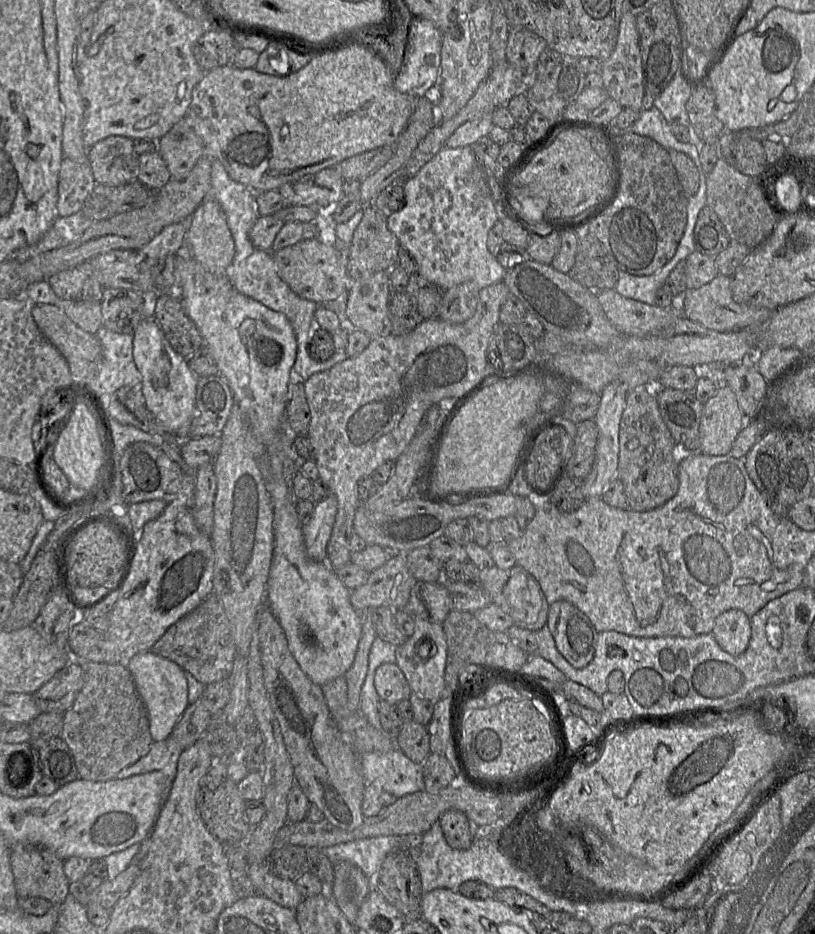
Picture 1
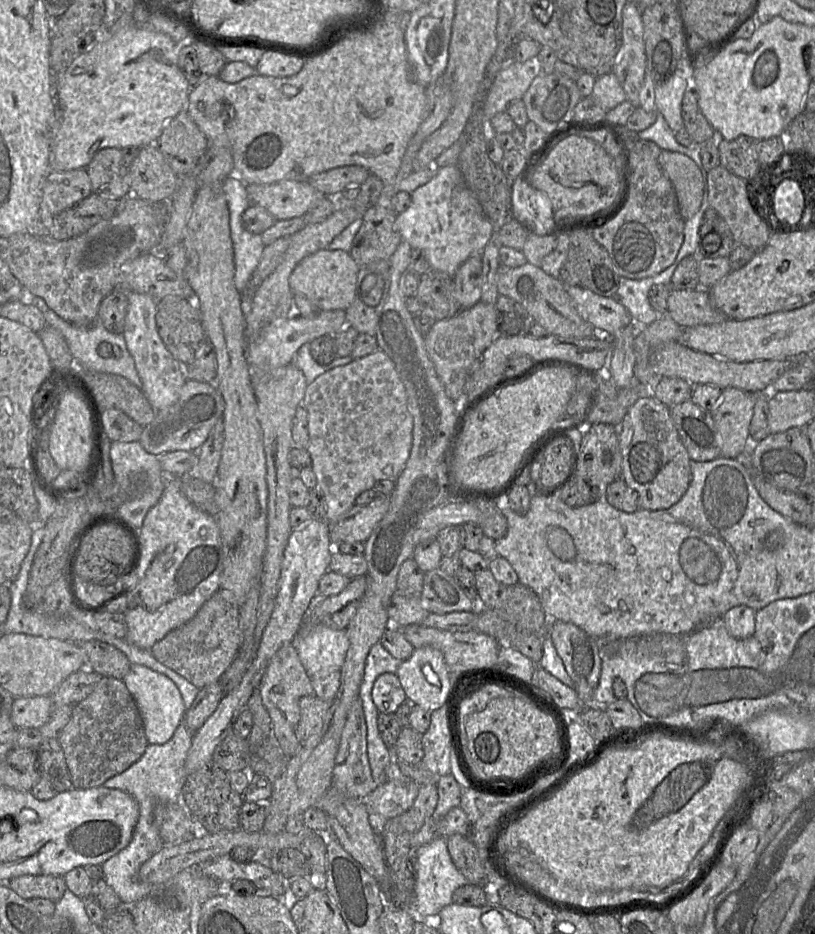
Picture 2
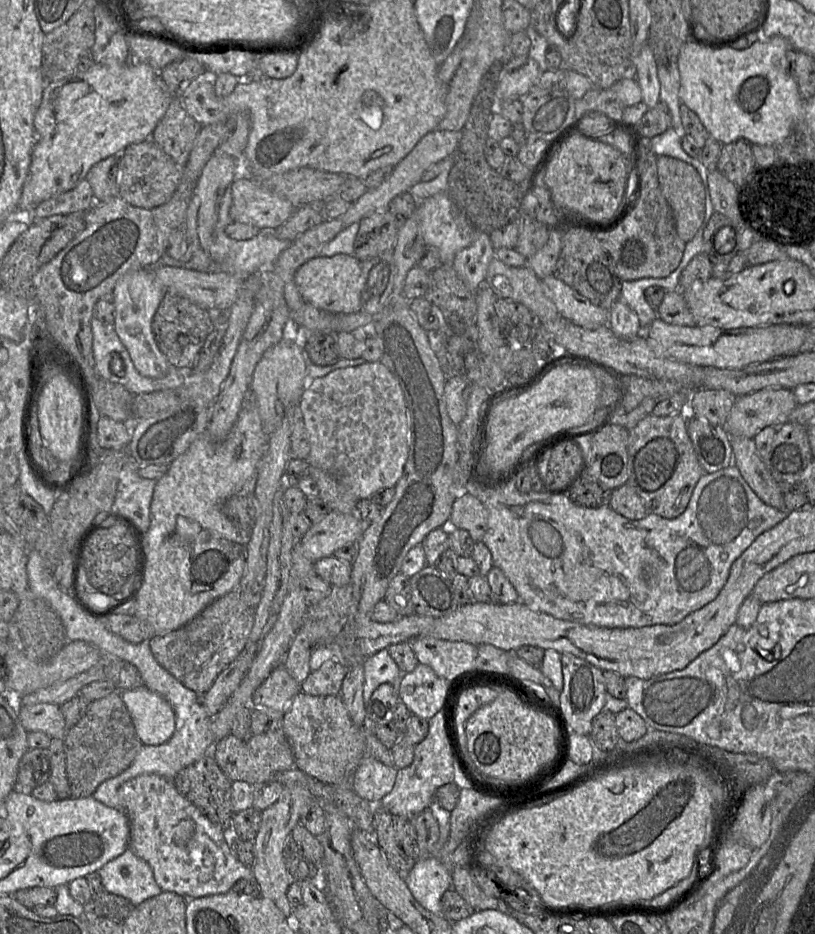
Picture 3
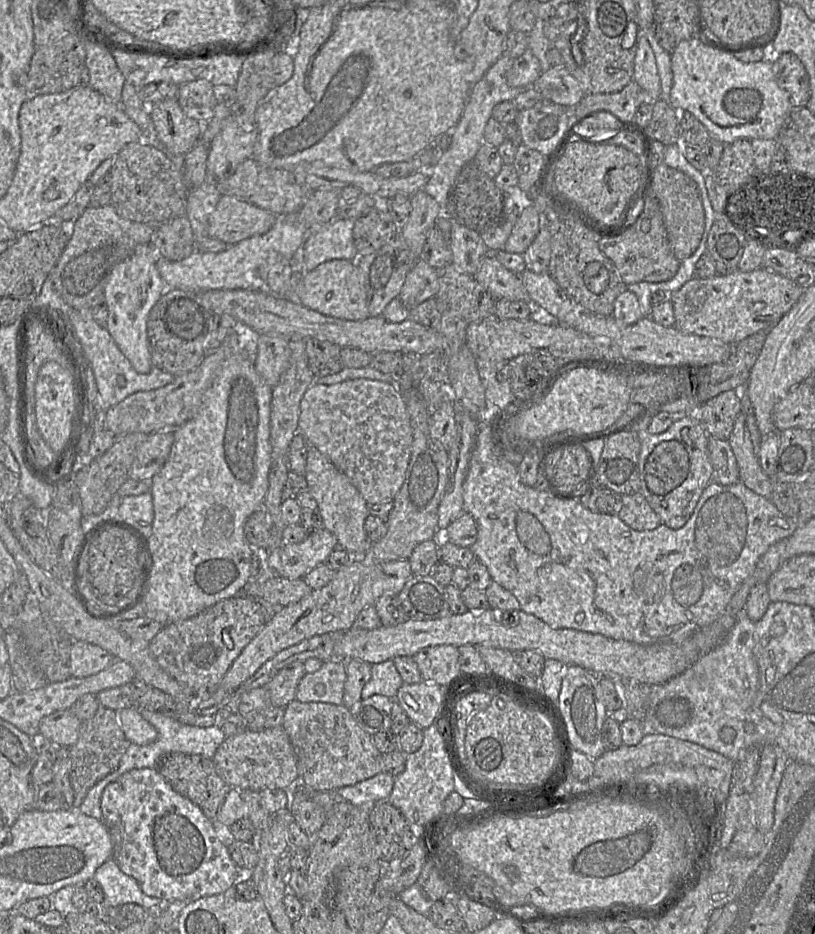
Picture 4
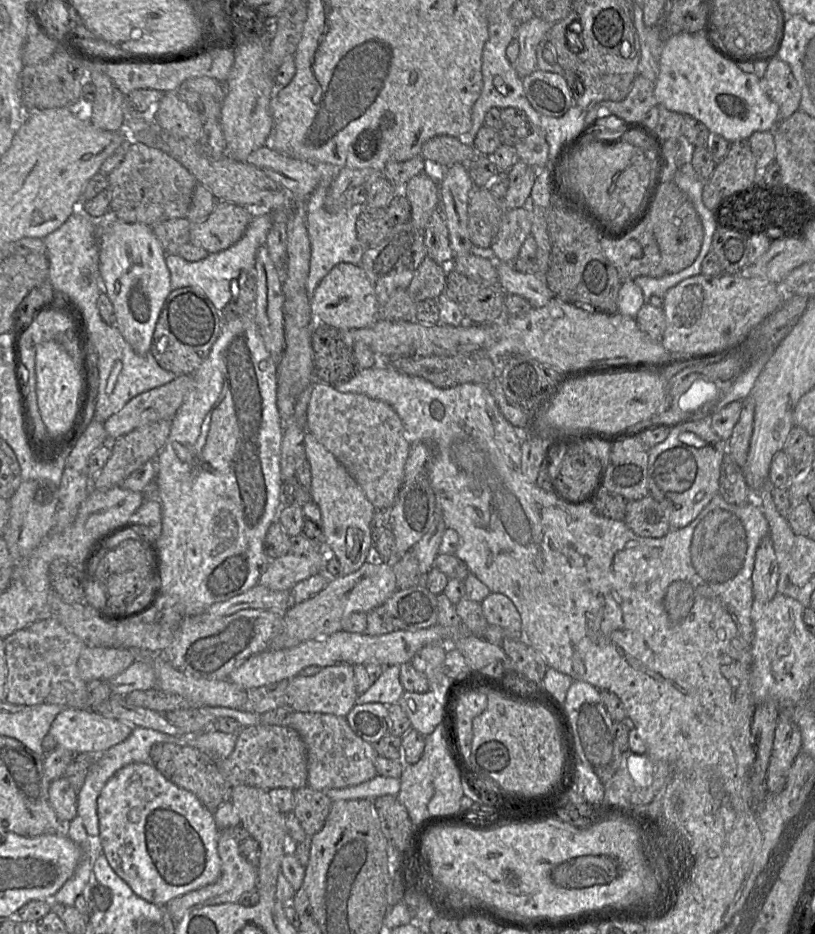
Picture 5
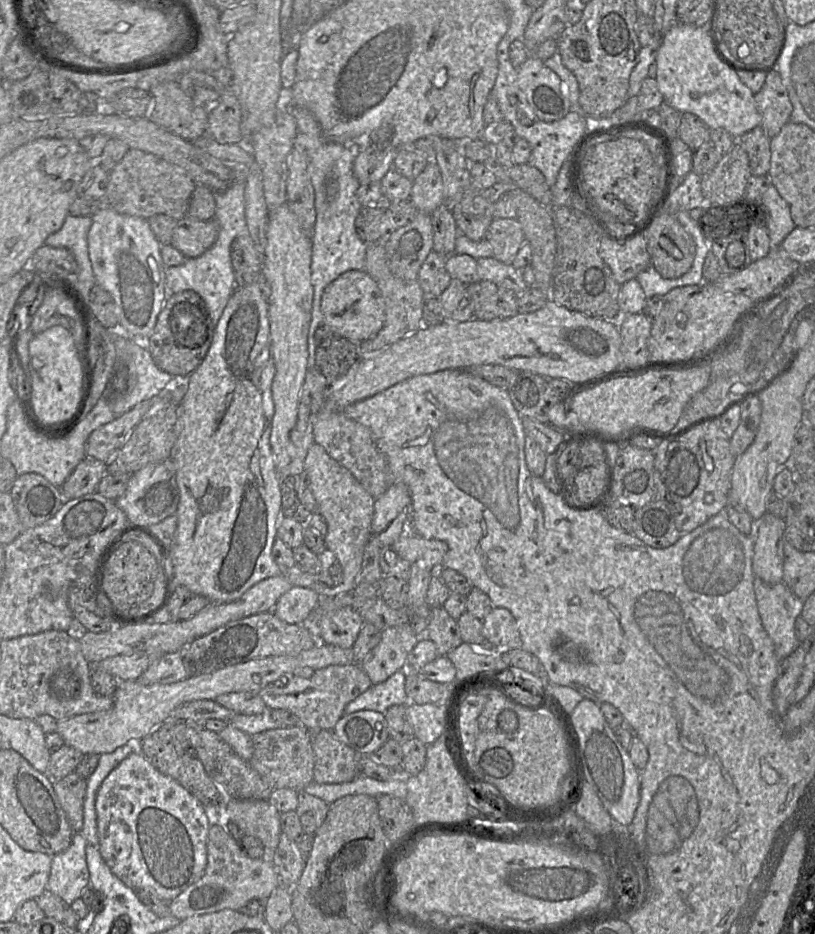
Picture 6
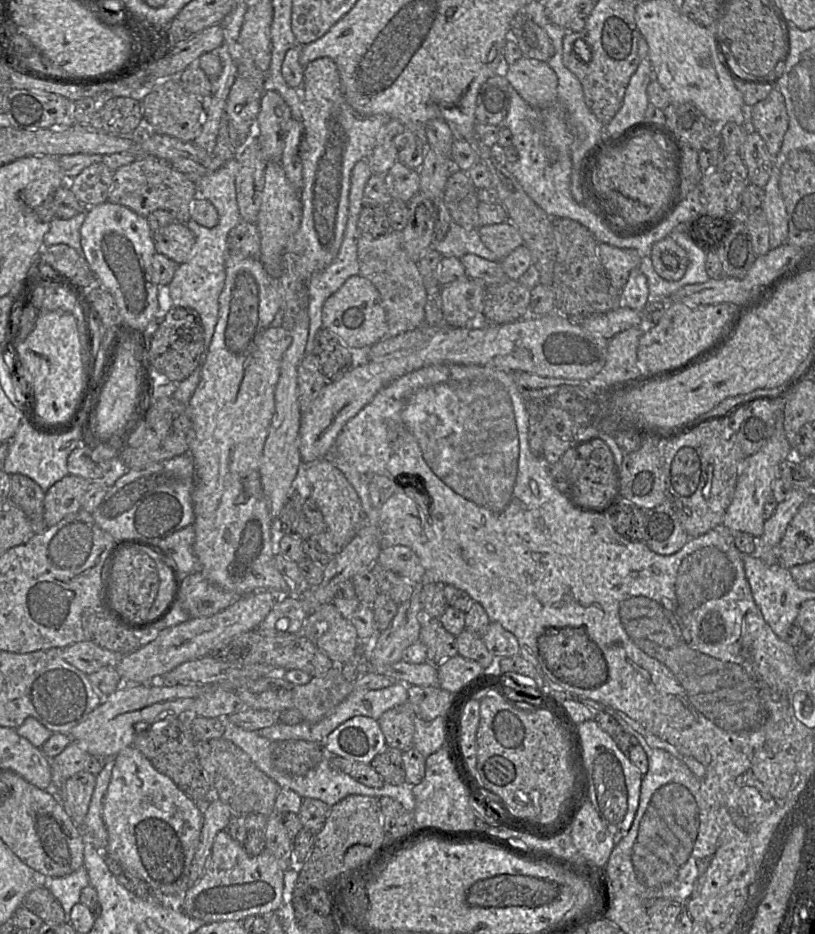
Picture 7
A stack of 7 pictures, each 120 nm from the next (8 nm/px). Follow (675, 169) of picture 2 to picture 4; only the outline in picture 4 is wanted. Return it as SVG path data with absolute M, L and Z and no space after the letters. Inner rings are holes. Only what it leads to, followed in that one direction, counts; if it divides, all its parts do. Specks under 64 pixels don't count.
M662 162L654 168L652 190L659 201L672 251L679 261L683 261L696 251L705 229L700 188L690 176Z

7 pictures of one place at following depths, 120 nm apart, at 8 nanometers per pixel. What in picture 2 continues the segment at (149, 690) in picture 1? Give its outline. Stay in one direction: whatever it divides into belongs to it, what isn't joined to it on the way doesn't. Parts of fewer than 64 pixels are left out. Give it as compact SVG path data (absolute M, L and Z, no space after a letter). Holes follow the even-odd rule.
M131 664L123 681L137 704L148 743L164 744L169 741L186 713L181 693L175 683L167 676L139 664Z

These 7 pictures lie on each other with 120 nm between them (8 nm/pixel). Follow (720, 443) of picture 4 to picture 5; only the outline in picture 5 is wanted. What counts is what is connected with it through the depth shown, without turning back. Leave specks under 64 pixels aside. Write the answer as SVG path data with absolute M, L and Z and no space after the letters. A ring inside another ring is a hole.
M728 452L721 464L719 493L730 504L744 505L750 501L750 490L745 481L743 470Z

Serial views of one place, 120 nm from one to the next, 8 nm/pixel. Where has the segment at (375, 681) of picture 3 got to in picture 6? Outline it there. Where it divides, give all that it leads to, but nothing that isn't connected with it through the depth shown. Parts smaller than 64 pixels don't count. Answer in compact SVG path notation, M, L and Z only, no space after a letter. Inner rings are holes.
M408 669L399 670L385 681L373 684L364 693L351 701L344 709L344 714L360 710L372 710L385 713L393 705L405 706L409 703L405 691Z

